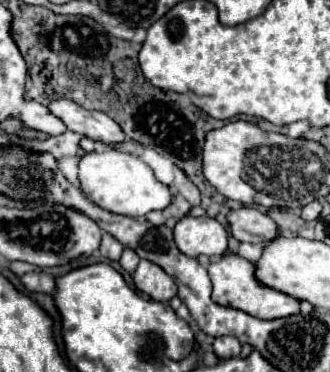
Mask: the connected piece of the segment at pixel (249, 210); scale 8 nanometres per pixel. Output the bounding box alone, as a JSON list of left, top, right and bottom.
[227,207,279,245]

